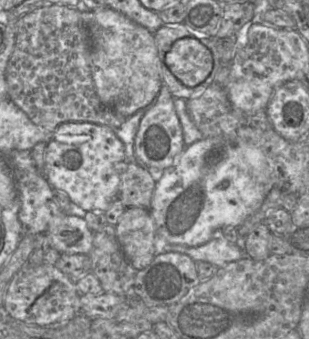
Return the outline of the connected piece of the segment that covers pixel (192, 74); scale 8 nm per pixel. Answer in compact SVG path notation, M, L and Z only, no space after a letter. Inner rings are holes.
M182 37L171 45L165 62L175 77L187 87L203 83L213 69L211 51L193 37Z

